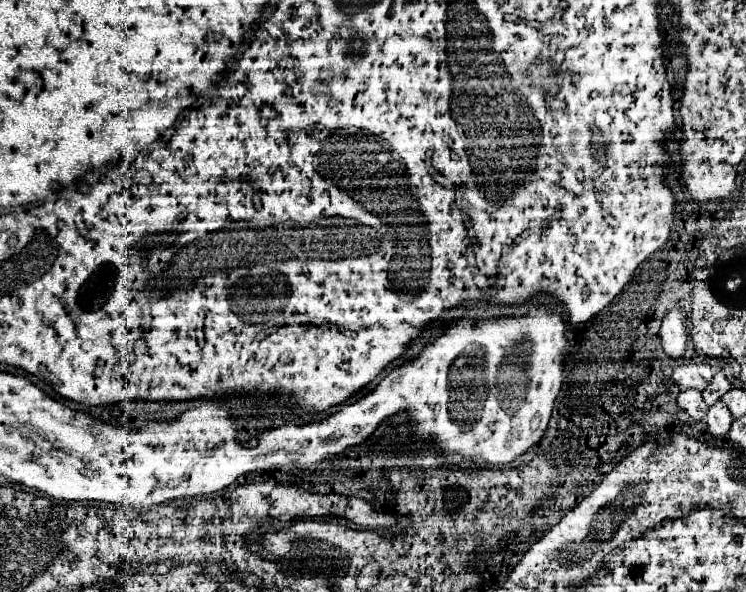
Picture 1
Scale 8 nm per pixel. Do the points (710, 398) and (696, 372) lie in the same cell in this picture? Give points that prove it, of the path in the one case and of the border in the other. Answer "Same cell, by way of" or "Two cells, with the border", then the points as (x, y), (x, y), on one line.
Two cells, with the border (702, 392), (707, 390), (709, 383), (711, 383), (711, 381), (713, 380), (714, 372), (716, 369)

